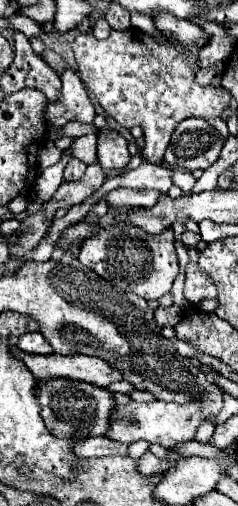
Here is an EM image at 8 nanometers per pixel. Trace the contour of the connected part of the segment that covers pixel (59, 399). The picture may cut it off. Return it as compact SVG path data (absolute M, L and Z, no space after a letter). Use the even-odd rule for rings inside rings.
M52 378L48 382L36 382L36 396L42 406L42 418L48 430L58 438L88 438L104 436L110 426L110 414L116 406L114 394L106 388L72 380L72 378Z

